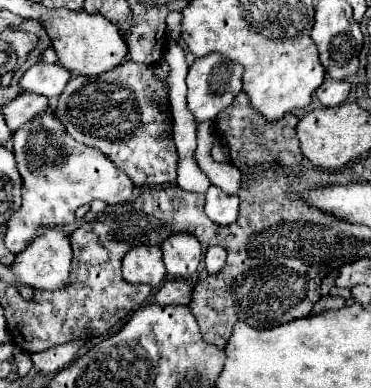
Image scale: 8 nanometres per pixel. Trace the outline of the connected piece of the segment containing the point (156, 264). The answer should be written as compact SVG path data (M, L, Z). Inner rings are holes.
M140 245L132 247L122 259L122 275L128 283L148 283L152 287L160 287L166 277L166 267L162 263L160 247Z

